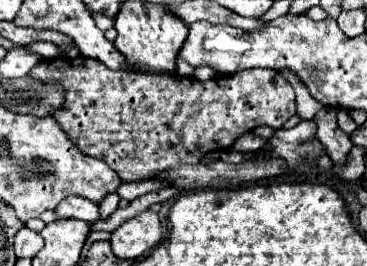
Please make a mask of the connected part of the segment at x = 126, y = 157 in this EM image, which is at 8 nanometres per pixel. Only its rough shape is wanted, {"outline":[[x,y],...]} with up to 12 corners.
{"outline":[[89,57],[29,71],[61,83],[51,115],[121,181],[199,163],[293,87],[269,69],[199,83]]}

